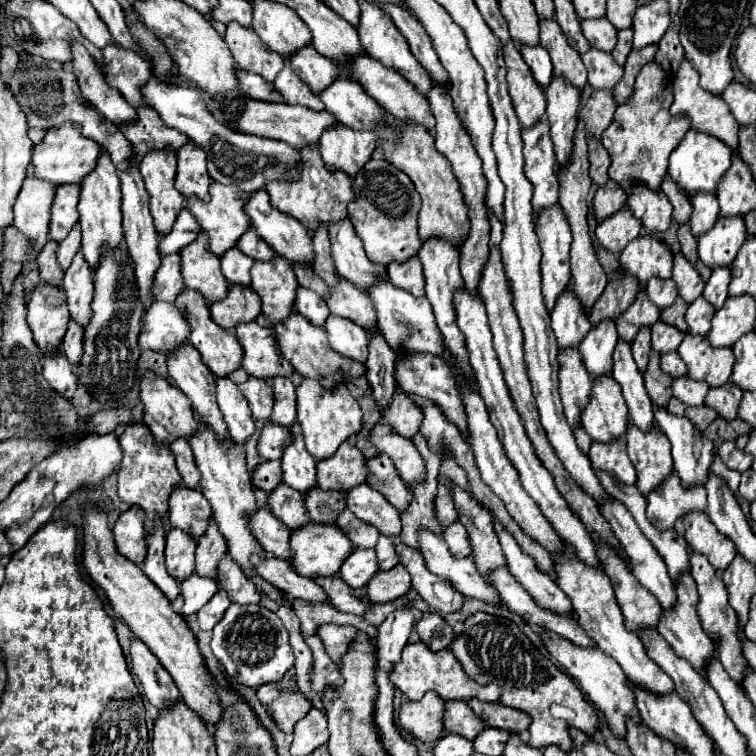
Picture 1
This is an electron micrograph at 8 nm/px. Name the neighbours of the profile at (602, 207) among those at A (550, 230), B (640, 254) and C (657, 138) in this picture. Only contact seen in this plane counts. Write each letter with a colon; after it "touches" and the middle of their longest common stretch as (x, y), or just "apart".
A: apart
B: apart
C: touches (619, 184)

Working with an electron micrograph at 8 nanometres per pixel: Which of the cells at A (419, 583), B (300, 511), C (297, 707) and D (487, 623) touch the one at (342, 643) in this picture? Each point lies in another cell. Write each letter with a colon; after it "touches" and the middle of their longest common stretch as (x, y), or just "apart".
A: apart
B: apart
C: apart
D: apart

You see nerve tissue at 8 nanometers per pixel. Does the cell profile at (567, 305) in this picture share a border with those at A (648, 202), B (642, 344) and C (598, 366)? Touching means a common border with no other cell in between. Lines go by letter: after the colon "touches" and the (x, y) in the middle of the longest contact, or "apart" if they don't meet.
A: apart
B: apart
C: touches (584, 336)

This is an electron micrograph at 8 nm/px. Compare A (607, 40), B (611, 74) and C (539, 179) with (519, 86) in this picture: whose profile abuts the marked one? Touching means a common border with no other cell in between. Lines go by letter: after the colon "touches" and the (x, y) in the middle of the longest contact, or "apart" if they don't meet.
A: apart
B: apart
C: touches (533, 125)

